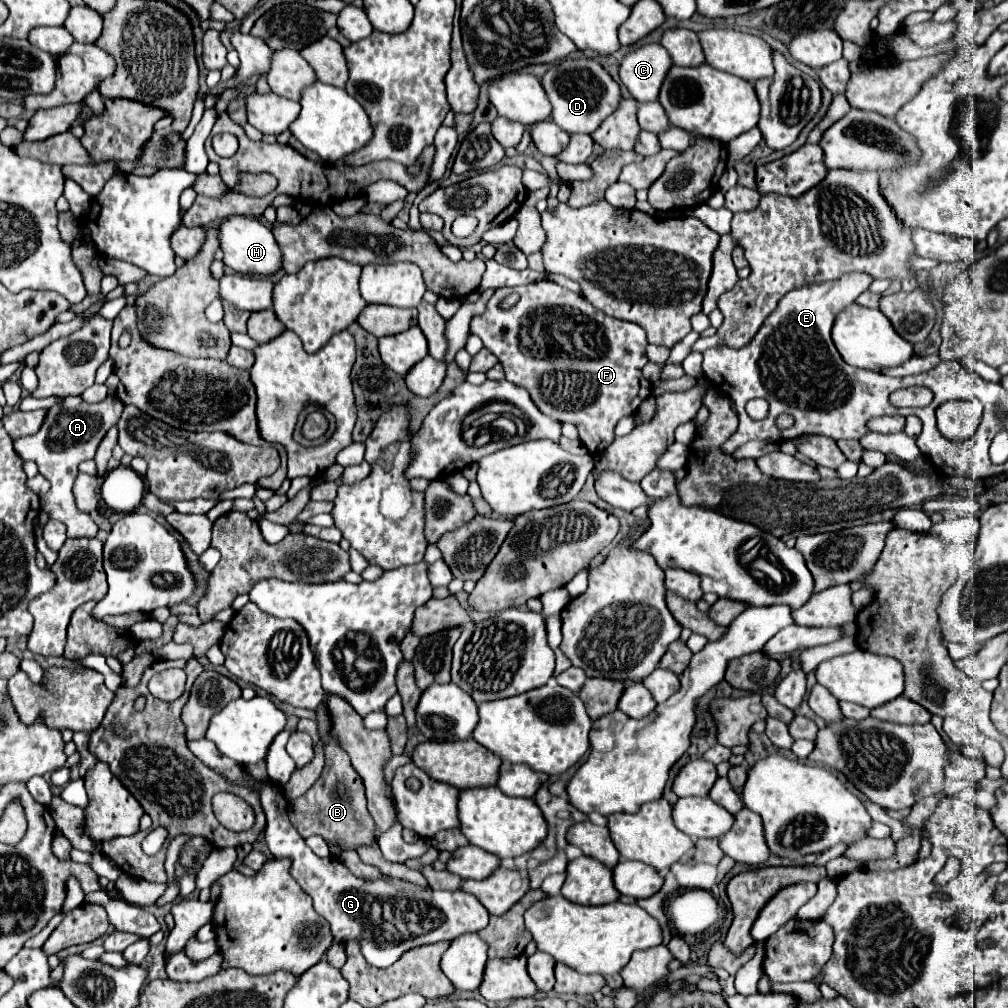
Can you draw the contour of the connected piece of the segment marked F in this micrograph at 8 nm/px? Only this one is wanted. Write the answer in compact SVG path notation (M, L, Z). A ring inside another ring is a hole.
M538 280L534 284L496 290L488 300L484 314L472 318L470 332L480 336L484 346L498 356L506 378L530 392L540 412L552 420L570 422L580 430L580 440L592 456L598 456L604 448L608 448L608 444L612 444L618 420L634 414L642 400L652 394L652 382L642 376L642 368L648 362L646 332L634 322L606 316L598 308L592 308L584 296L574 294L552 280ZM510 294L518 294L520 300L508 310L500 308L500 302Z

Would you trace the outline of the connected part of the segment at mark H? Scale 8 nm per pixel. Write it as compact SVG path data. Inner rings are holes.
M232 216L220 226L220 246L224 250L224 264L248 276L272 276L282 268L282 250L272 230L256 218Z

